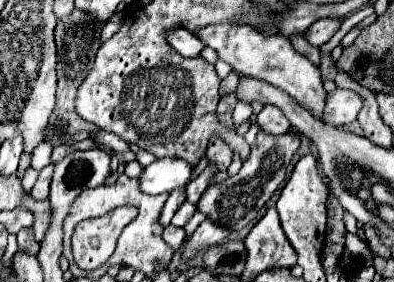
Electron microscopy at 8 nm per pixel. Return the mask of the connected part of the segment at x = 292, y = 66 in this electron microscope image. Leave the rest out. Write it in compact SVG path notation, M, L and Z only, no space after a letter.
M209 25L197 31L199 39L213 47L225 63L229 63L237 73L251 75L253 79L263 79L281 91L289 93L301 107L307 107L313 117L323 117L323 107L327 105L327 91L323 89L321 71L305 55L297 53L291 41L283 35L263 35L251 25Z

